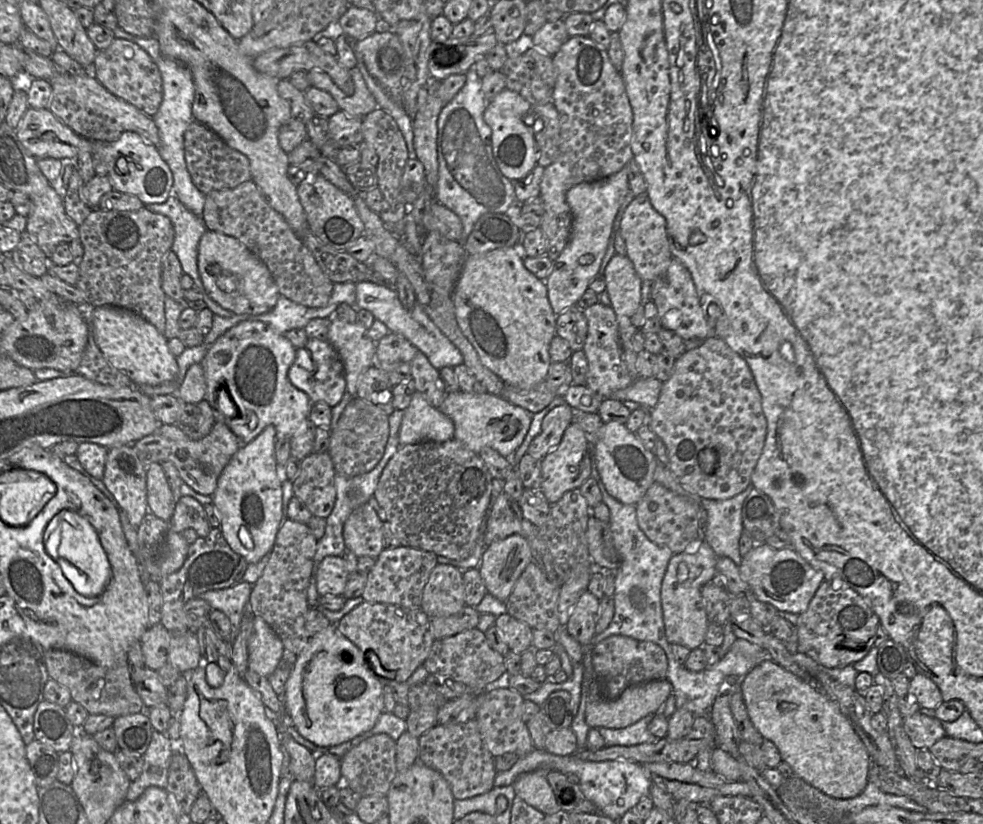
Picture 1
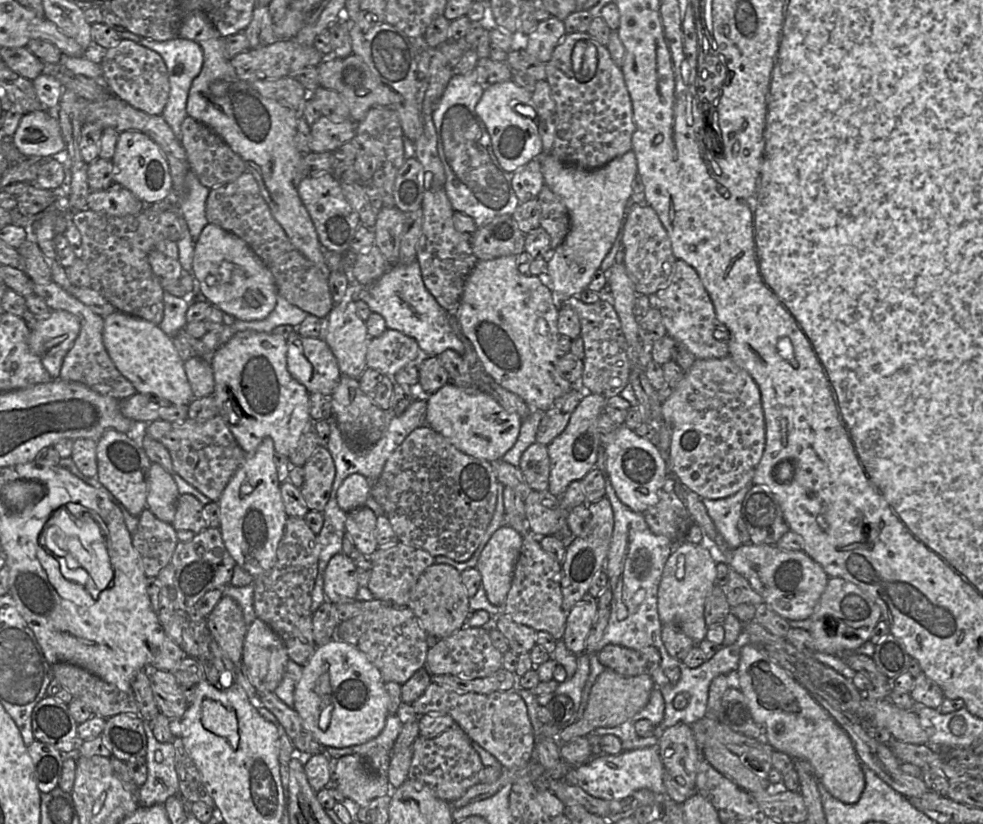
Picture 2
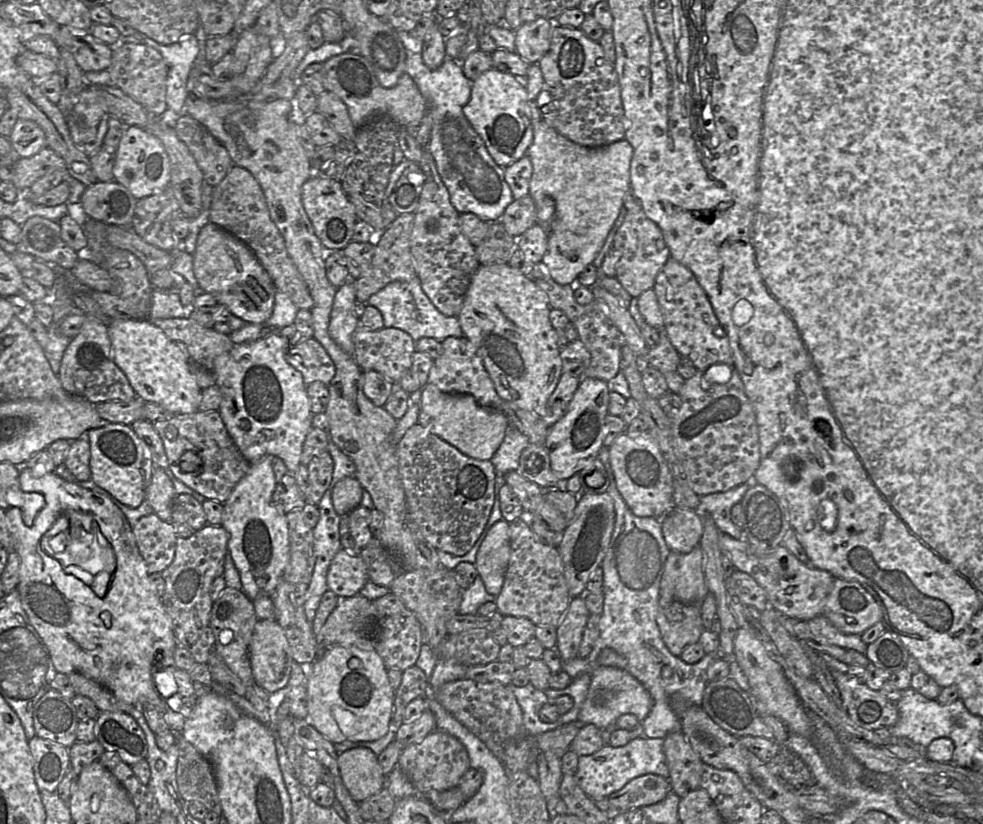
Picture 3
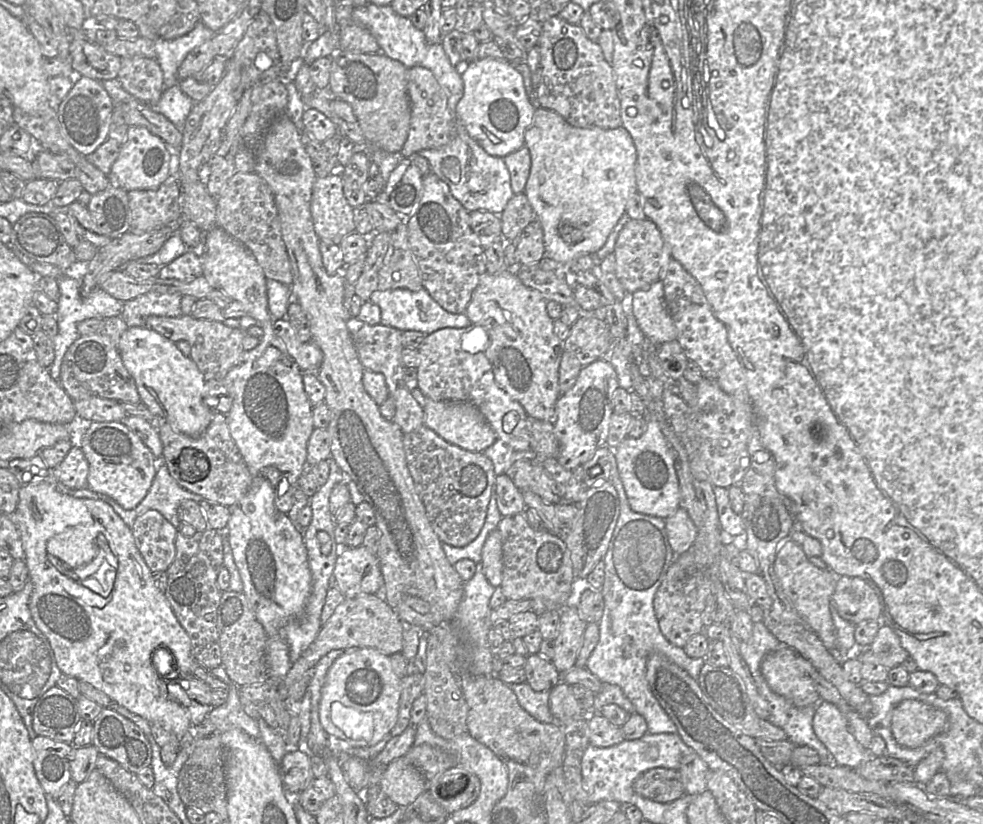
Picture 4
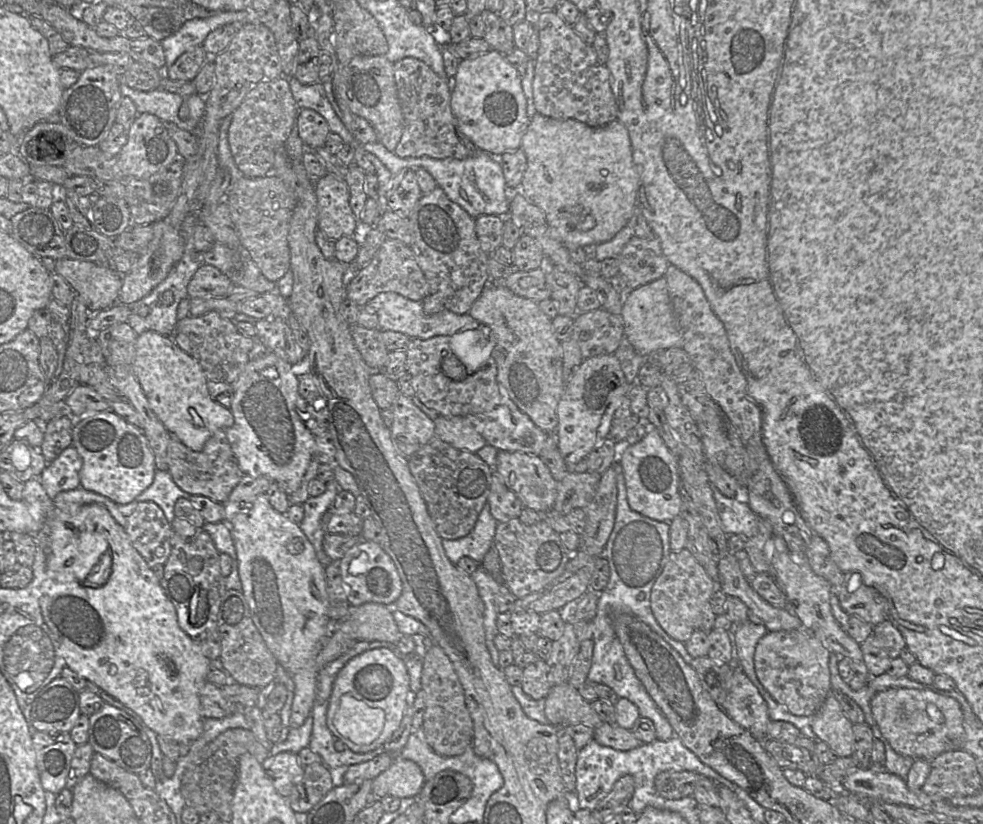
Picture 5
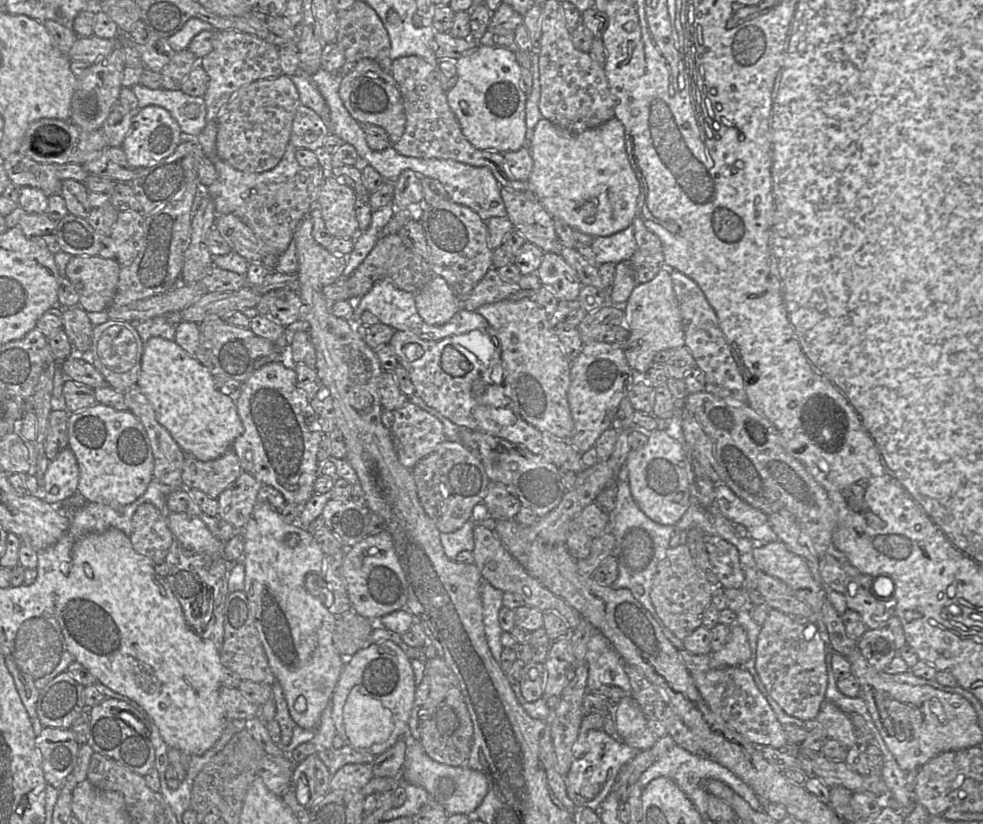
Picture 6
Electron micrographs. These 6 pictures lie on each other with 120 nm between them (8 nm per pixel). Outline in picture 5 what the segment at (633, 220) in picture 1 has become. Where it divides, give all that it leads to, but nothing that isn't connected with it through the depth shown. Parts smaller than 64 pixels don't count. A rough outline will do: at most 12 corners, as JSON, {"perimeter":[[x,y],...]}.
{"perimeter":[[634,235],[616,259],[629,291],[665,276],[656,235]]}

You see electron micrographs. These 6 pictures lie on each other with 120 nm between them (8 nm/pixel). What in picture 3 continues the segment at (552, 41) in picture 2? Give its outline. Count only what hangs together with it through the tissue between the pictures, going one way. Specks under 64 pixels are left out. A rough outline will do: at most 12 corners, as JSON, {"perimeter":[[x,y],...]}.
{"perimeter":[[538,17],[515,30],[516,52],[538,64],[553,23]]}

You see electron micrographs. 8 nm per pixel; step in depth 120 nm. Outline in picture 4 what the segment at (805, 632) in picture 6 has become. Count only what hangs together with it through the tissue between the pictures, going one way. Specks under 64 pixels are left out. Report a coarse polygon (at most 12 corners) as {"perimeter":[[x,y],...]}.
{"perimeter":[[788,646],[766,655],[770,689],[796,707],[823,701],[807,659]]}

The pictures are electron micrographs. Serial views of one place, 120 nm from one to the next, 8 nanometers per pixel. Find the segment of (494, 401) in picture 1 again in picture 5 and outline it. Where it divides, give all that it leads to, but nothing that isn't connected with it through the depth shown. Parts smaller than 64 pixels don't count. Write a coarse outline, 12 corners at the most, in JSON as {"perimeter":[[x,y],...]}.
{"perimeter":[[464,417],[434,419],[435,436],[476,453],[486,440]]}

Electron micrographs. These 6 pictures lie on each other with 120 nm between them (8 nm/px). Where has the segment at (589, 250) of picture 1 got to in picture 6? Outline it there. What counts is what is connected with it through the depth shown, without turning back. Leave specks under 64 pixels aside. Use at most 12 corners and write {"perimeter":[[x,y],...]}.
{"perimeter":[[616,116],[542,117],[530,192],[594,237],[633,224],[640,185]]}

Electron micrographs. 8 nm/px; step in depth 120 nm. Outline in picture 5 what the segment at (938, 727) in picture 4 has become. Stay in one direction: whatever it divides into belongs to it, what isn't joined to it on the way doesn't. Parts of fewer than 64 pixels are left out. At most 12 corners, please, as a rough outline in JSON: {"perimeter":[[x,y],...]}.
{"perimeter":[[936,687],[877,692],[871,711],[900,755],[932,761],[965,738]]}

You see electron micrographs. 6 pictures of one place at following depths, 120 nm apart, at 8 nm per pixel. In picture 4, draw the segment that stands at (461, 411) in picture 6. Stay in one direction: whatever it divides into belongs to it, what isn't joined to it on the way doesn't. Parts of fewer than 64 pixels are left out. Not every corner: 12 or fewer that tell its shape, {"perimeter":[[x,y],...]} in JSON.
{"perimeter":[[443,328],[417,351],[417,388],[469,402],[531,453],[528,415],[495,381],[483,328]]}

